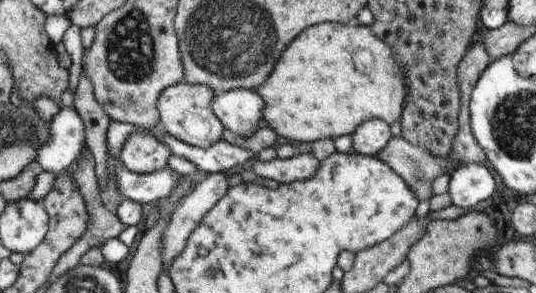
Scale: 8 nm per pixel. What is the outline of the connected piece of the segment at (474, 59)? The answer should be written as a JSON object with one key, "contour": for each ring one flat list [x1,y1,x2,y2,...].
{"contour":[[479,36,477,42,473,44,471,52,465,54,457,66,457,88,461,94,461,110,459,110,459,130,453,138,451,156,455,160,459,160,459,164,465,164,465,162,481,162,483,164,487,158,471,132,469,102,471,102,471,92,473,92,477,80,489,68,491,62,493,62,493,58,485,46,485,40,483,40,483,36]]}

